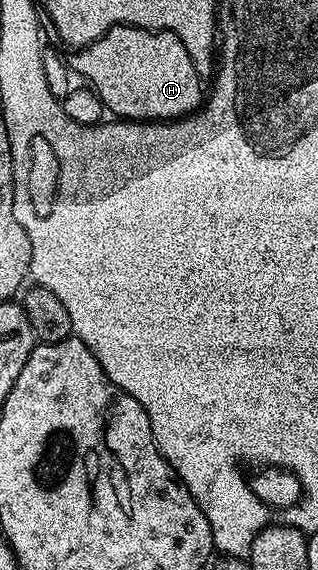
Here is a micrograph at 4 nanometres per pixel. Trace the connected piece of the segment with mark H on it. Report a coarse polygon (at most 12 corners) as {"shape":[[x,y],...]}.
{"shape":[[116,25],[73,69],[114,118],[176,121],[203,105],[173,33]]}

